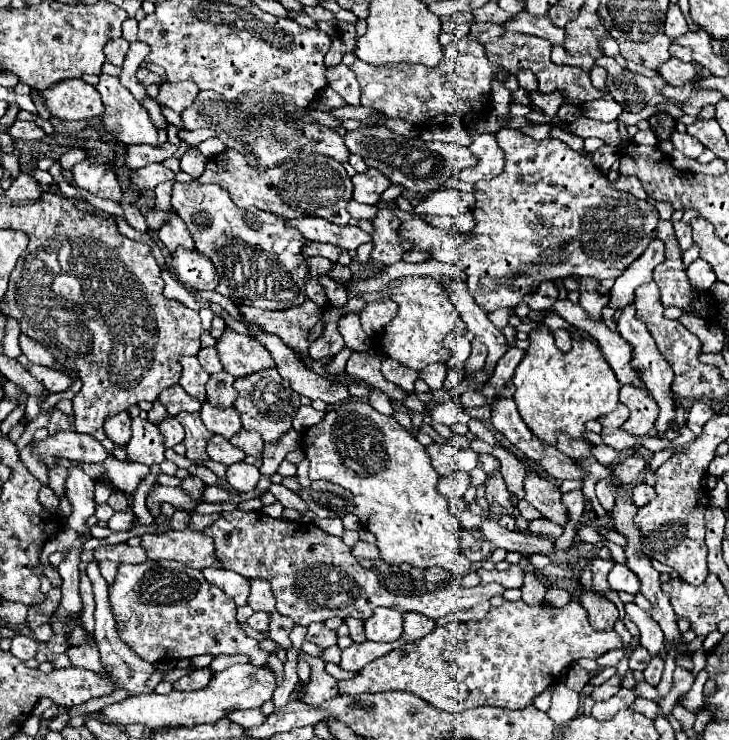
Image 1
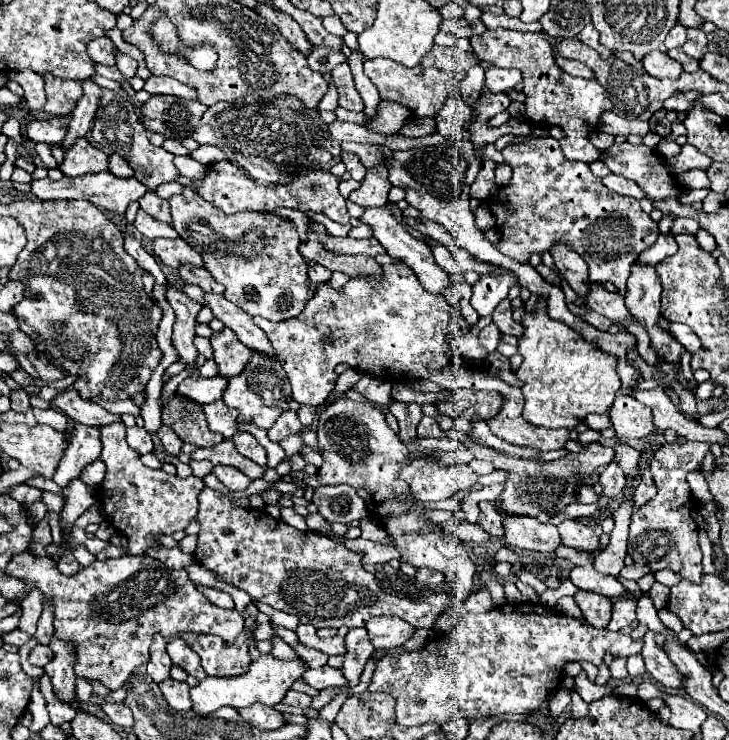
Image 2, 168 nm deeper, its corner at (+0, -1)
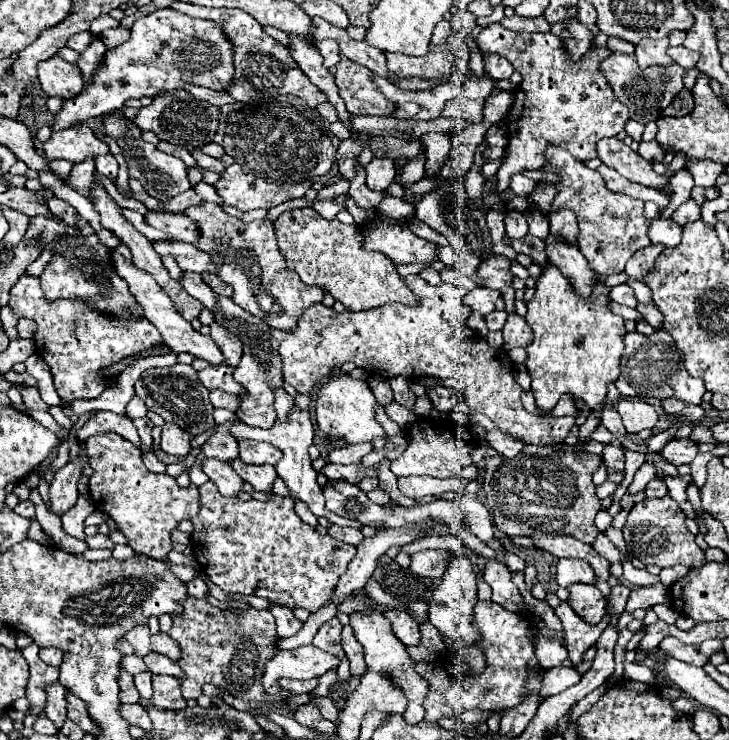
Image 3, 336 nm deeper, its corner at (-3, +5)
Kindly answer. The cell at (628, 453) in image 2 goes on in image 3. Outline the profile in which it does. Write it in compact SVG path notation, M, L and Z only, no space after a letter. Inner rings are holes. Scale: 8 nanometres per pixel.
M603 406L603 410L601 410L601 422L603 422L603 426L605 426L619 442L625 442L625 440L627 440L629 434L627 434L627 430L625 430L623 424L621 424L621 418L619 418L615 406Z

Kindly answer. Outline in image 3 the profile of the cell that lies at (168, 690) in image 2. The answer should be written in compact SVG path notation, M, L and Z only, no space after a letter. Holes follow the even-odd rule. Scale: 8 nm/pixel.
M151 672L151 680L153 680L153 696L151 696L149 704L163 708L163 710L165 708L169 708L169 710L185 708L185 698L181 694L181 682L175 676Z

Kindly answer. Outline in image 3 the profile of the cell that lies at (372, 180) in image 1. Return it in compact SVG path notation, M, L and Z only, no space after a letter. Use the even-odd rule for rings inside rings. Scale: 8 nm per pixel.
M373 158L365 168L367 172L367 188L375 192L385 192L395 180L395 162L391 158Z

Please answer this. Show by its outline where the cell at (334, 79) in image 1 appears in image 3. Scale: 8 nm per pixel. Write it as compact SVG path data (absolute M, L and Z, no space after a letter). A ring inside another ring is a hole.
M341 58L335 68L335 82L339 86L339 94L351 114L393 114L395 104L389 102L373 84L373 72L369 68L363 68L361 64L355 64L347 58Z

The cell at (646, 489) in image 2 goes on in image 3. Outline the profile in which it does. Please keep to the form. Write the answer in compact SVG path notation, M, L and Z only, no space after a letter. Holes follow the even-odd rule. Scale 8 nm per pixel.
M653 478L653 480L647 484L647 488L645 488L645 496L647 496L647 498L651 498L651 496L665 496L665 494L667 494L667 486L665 486L665 482L659 480L659 478Z

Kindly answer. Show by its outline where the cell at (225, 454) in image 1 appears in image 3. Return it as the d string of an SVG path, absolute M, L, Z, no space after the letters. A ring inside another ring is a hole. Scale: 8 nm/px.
M233 458L233 460L229 460L229 464L245 482L253 484L253 488L257 492L265 492L265 490L273 488L273 480L277 478L277 472L273 466L269 466L269 464L251 466L251 464L245 464L241 458Z

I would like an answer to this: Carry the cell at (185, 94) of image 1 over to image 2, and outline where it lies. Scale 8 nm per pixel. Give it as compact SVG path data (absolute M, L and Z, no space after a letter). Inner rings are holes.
M152 96L144 106L142 106L142 118L140 122L146 126L146 130L150 132L158 132L164 138L172 138L172 140L184 140L188 136L192 136L196 132L196 126L202 118L202 114L206 112L208 106L200 104L198 100L184 100L184 98L176 98L176 96Z

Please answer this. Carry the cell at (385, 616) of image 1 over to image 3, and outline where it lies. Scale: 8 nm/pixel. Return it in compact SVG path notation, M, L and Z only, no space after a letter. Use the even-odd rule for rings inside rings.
M387 610L383 612L383 616L387 616L387 620L391 622L393 634L405 644L405 646L413 646L419 644L419 624L415 624L413 616L407 612L399 612L399 610Z

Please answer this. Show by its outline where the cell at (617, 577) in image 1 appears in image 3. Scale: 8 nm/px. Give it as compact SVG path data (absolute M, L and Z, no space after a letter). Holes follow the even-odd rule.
M561 558L557 564L557 582L563 588L569 588L571 584L583 582L583 584L595 584L597 576L589 562L585 560L569 560Z

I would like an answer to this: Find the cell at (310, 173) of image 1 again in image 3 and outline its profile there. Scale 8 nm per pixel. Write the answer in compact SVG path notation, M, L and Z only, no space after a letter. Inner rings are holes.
M235 162L225 168L223 176L215 184L215 190L225 206L235 206L239 210L253 210L253 208L273 208L281 202L303 198L311 186L313 186L311 180L303 180L297 184L267 182L255 178L253 174L245 174L241 166Z

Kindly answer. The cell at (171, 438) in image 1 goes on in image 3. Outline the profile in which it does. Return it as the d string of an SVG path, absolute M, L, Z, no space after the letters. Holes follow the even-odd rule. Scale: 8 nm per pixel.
M165 424L163 432L161 432L161 448L167 454L173 456L187 456L191 446L191 436L187 432L183 432L183 428L179 428L177 424Z

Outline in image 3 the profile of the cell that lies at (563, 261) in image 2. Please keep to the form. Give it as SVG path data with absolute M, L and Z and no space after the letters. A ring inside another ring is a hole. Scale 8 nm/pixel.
M557 210L549 216L549 224L551 224L551 234L557 236L559 240L567 242L567 244L575 244L577 240L577 218L571 210Z

